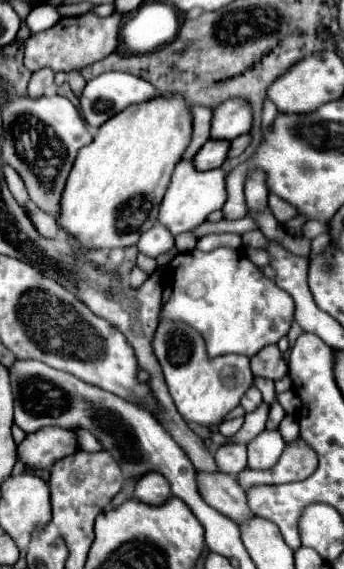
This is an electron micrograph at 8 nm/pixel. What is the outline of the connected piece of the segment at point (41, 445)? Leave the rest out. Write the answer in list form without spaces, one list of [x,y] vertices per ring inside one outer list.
[[[42,428],[18,444],[18,460],[28,470],[50,470],[58,460],[78,450],[76,436],[66,428]]]

